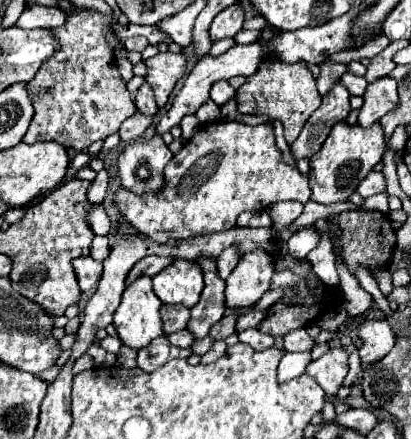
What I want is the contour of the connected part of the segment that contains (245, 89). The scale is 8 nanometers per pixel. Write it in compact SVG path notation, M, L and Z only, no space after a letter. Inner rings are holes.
M265 62L265 66L261 66L257 74L249 76L247 84L243 84L237 90L237 102L239 102L239 114L265 114L281 120L285 128L285 140L291 146L299 136L301 128L305 126L305 122L309 120L309 116L321 104L321 94L317 92L315 78L311 76L305 64Z

